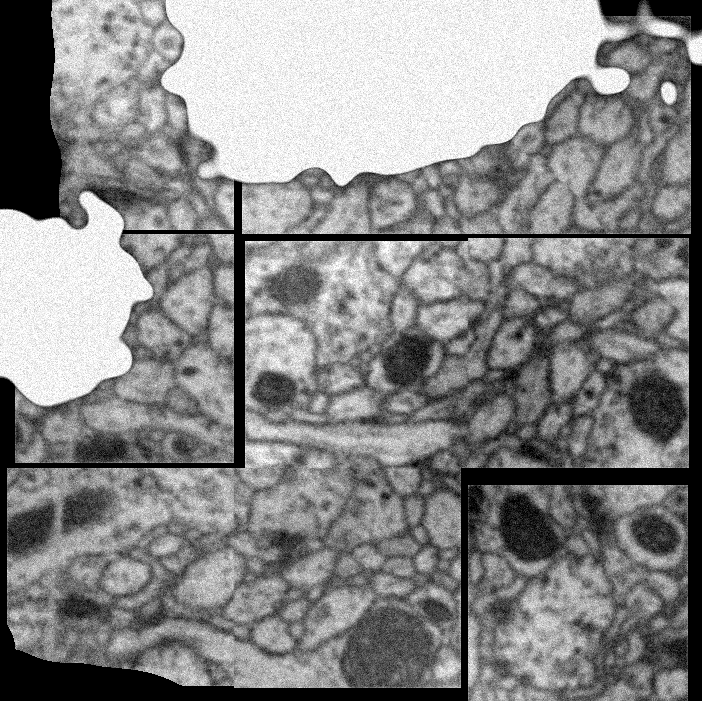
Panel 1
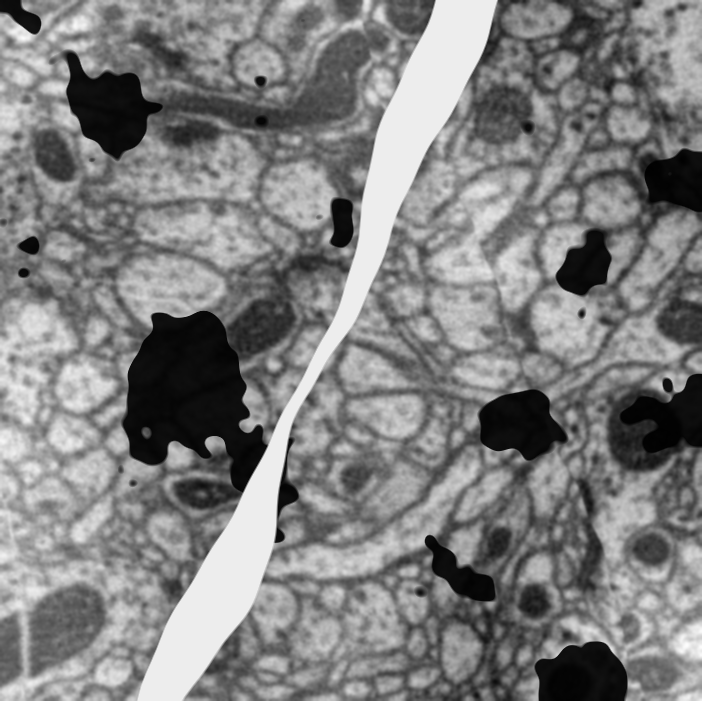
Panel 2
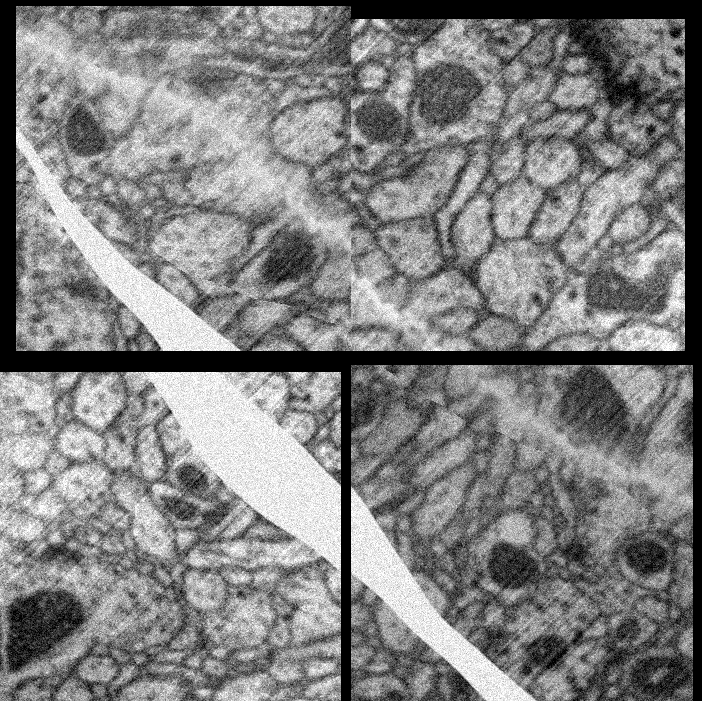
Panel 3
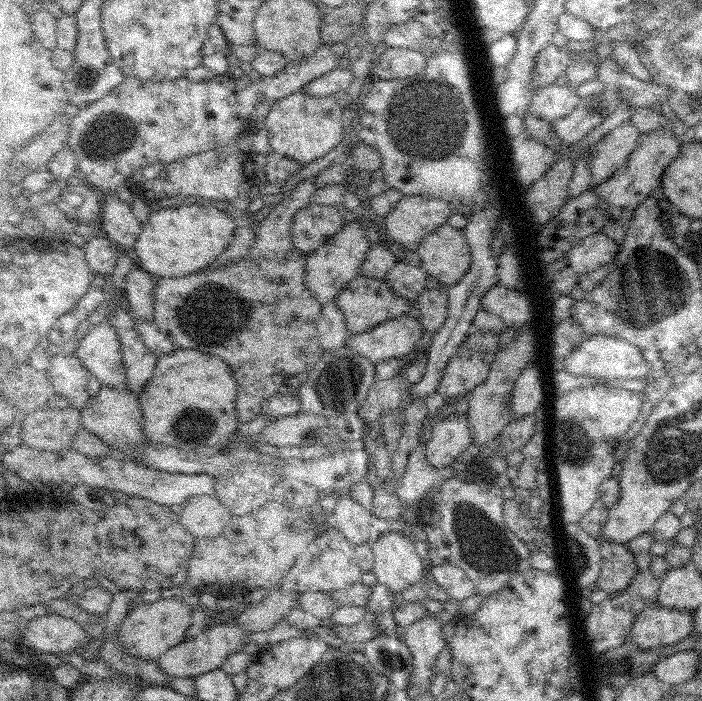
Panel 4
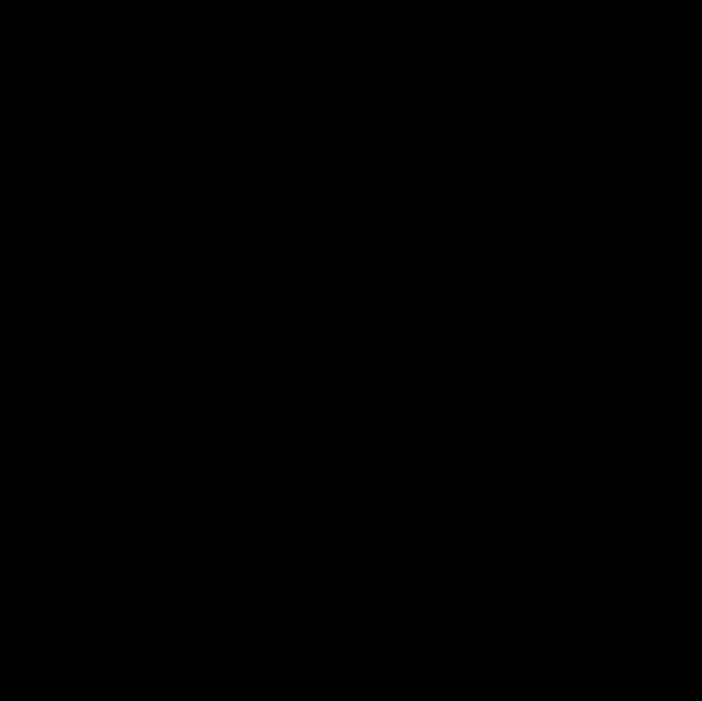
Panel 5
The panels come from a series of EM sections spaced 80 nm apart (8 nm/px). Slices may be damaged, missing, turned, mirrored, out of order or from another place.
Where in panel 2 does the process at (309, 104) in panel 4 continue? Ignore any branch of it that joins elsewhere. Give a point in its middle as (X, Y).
(304, 194)

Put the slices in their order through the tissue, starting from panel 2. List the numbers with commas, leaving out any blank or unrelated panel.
2, 3, 1, 4

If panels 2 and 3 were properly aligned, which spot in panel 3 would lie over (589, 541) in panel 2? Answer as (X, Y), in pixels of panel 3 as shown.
(571, 507)

